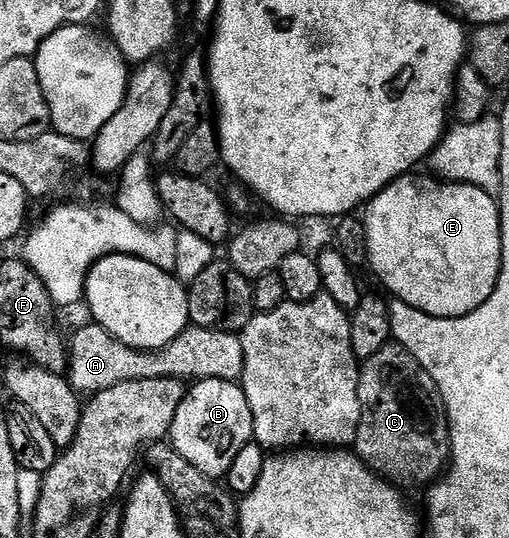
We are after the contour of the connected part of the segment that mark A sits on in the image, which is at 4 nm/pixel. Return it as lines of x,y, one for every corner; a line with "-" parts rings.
87,322
69,340
66,377
80,394
109,390
121,382
145,378
173,378
184,382
201,380
238,381
243,374
245,352
242,339
236,333
188,326
173,342
153,352
139,352
113,338
99,324

